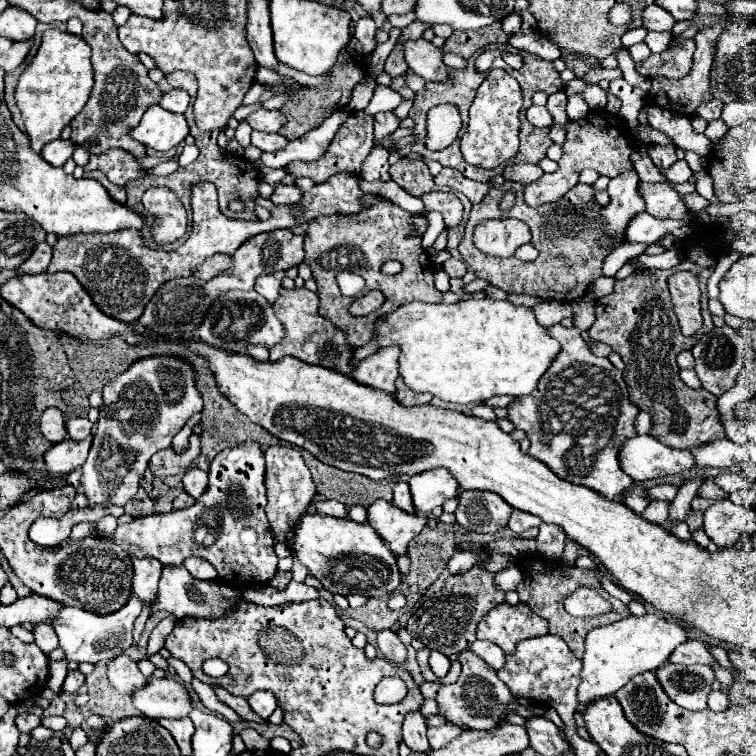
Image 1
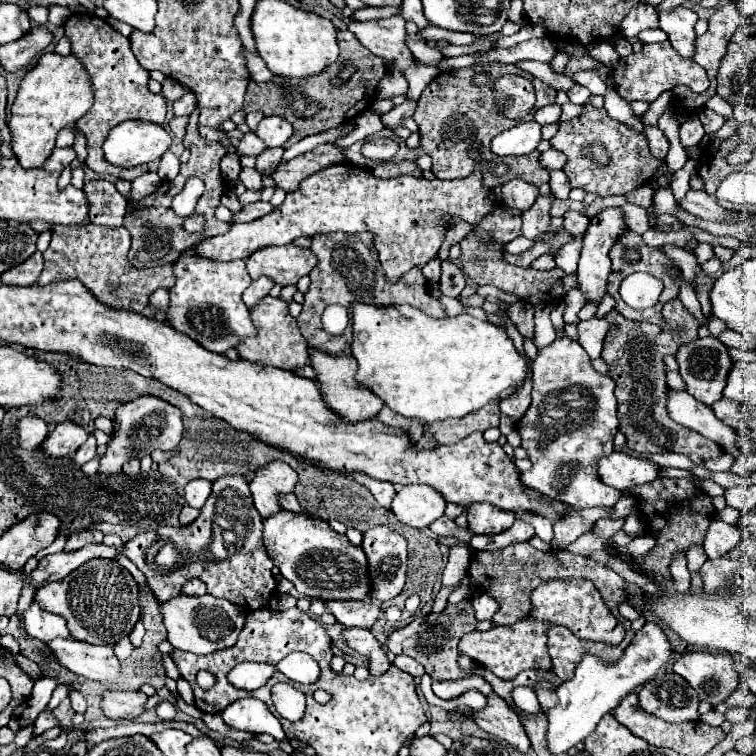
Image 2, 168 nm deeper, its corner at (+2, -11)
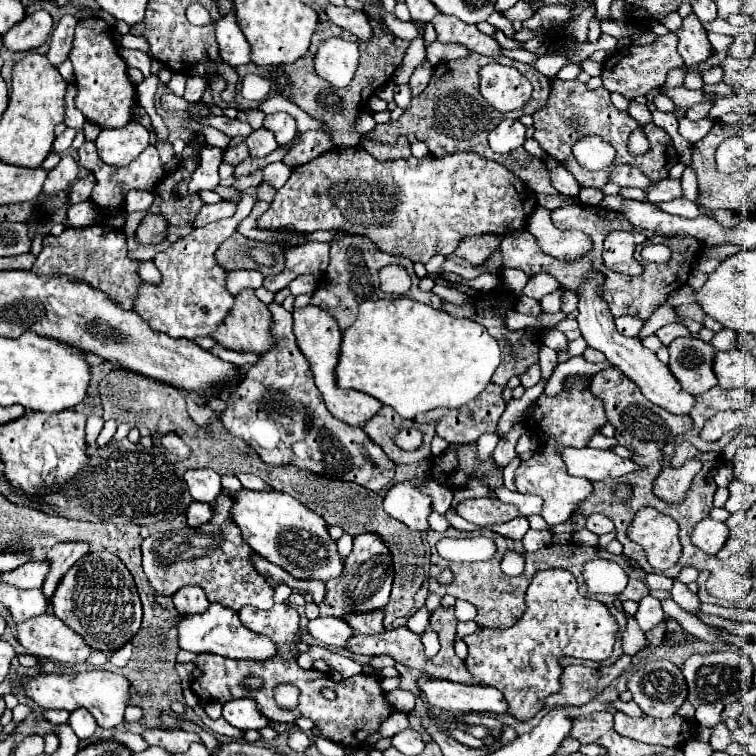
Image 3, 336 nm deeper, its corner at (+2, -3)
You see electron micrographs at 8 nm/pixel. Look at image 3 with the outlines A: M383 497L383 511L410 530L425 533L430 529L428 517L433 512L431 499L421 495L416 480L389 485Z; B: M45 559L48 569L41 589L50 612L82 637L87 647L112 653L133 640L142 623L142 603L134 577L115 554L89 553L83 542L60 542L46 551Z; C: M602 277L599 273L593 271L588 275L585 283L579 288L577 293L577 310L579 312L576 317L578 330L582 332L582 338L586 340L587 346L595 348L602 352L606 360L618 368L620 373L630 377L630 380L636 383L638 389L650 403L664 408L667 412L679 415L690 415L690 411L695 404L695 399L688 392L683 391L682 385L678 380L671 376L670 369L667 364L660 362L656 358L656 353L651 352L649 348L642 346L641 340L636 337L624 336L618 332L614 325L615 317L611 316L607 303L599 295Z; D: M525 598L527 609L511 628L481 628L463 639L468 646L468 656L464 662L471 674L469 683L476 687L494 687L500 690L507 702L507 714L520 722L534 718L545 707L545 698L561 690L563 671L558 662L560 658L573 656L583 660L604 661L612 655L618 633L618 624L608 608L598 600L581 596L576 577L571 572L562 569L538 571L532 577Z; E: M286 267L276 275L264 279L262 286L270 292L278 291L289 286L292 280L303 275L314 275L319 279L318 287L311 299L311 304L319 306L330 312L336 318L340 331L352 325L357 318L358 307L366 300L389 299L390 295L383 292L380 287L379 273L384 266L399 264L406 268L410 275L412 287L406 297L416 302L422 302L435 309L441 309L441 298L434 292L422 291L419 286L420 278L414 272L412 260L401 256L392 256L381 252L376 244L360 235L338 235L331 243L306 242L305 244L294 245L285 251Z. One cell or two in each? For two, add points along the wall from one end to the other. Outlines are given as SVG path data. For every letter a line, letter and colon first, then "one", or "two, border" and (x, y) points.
A: one
B: two, border (88, 553), (80, 558), (61, 578), (51, 595), (50, 605)
C: one
D: one
E: two, border (331, 243), (327, 267), (320, 279)

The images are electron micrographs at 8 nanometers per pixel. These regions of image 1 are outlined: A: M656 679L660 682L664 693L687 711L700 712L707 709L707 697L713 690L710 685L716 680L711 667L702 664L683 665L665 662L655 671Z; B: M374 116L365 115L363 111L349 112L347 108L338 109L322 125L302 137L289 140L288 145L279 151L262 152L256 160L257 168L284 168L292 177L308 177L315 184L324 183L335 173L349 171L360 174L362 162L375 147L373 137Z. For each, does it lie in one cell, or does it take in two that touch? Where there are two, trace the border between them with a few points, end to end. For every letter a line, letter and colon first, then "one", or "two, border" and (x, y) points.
A: one
B: two, border (350, 112), (339, 125), (326, 150), (318, 159), (311, 161), (298, 159), (282, 167)

